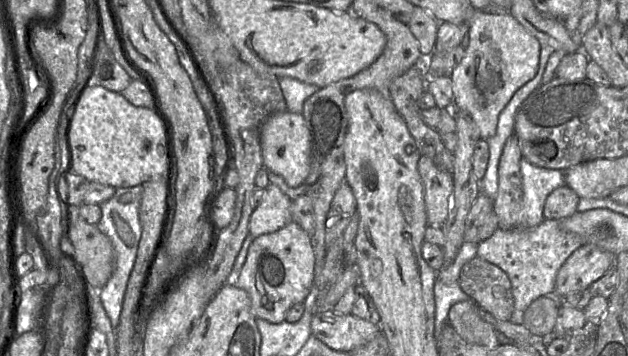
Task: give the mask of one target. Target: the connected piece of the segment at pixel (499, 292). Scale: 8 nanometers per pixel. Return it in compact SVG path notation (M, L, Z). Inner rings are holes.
M476 256L462 267L458 283L480 308L498 320L510 320L514 310L512 287L501 268Z

